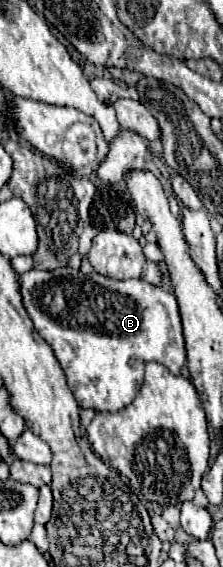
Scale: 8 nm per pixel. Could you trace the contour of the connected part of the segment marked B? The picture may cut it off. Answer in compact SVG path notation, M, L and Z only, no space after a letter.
M41 270L19 274L19 290L23 306L35 324L35 330L53 348L53 354L59 360L67 384L75 394L79 406L93 408L97 412L119 412L127 404L131 404L141 390L143 370L147 362L159 362L167 366L171 374L181 374L181 368L187 360L181 316L173 292L161 286L153 286L145 280L111 280L99 274L95 278L97 280L93 284L101 286L107 306L103 326L95 330L63 326L35 304L35 290L45 284Z

